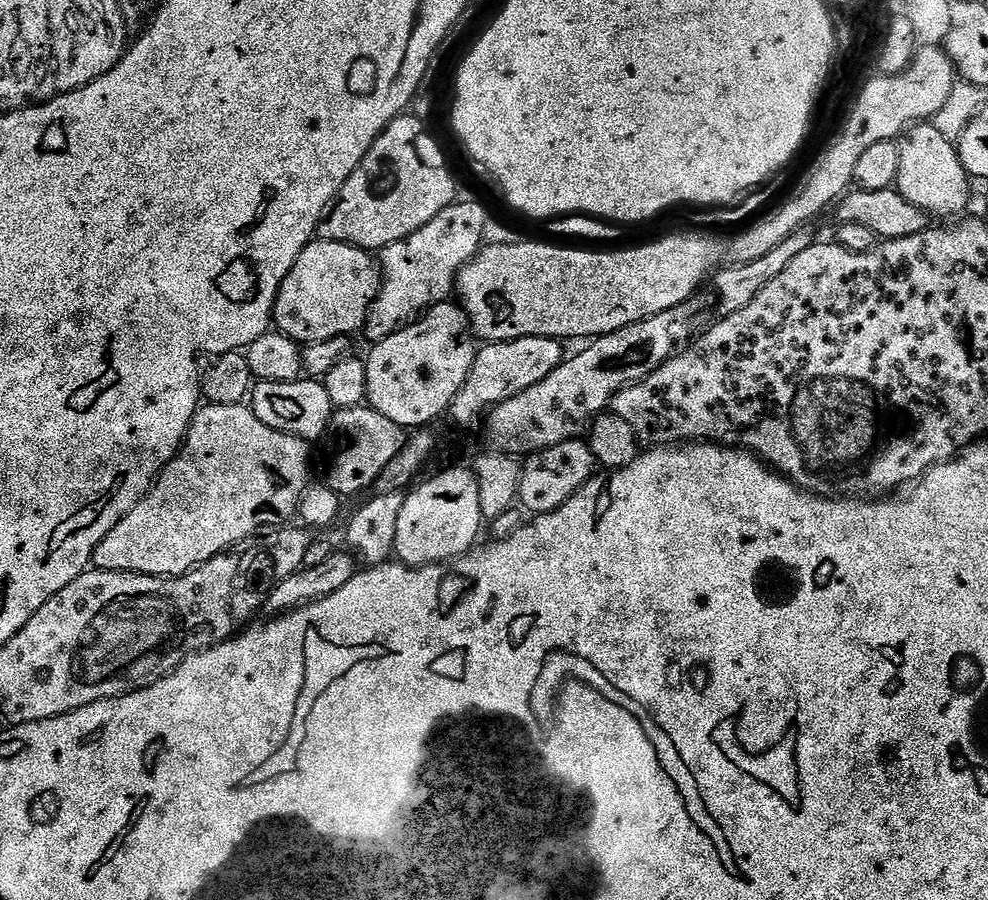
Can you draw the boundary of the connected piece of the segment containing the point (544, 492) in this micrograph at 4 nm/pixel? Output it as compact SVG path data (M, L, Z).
M584 438L567 440L558 446L550 446L541 452L533 452L522 464L518 485L519 503L532 514L558 510L558 506L565 504L583 484L593 479L592 468L594 469L592 448Z

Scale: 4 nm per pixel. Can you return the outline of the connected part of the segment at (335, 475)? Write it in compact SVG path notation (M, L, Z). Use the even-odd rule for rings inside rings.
M370 406L339 409L334 416L334 428L340 431L340 449L328 468L326 482L341 498L356 496L371 484L375 485L382 470L404 449L406 443L405 429Z

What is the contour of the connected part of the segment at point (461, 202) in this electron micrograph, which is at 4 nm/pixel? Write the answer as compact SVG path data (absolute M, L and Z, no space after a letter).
M460 198L456 203L446 206L446 210L438 214L438 218L430 218L430 222L422 226L422 230L414 230L414 234L379 249L378 263L382 273L380 293L368 311L368 317L362 329L362 336L368 339L369 345L390 338L390 334L415 321L429 306L445 303L455 293L458 274L472 261L476 250L486 243L484 231L487 222L486 205L483 202L479 199Z

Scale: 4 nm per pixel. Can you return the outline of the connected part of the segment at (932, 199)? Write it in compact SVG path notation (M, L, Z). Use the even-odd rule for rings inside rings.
M917 122L903 133L899 146L898 178L894 185L897 192L902 193L907 200L914 202L914 206L924 209L933 217L952 216L948 218L956 218L967 213L964 211L968 208L968 183L970 183L970 177L962 166L960 153L953 141L943 137L932 122Z

